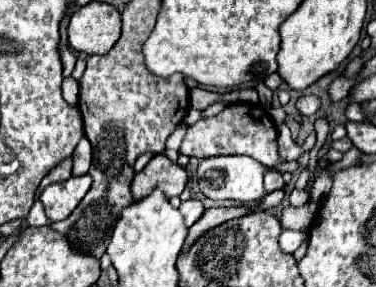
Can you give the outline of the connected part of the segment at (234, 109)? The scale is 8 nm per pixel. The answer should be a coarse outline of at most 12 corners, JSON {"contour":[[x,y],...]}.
{"contour":[[232,103],[190,125],[178,153],[248,155],[280,163],[276,125],[262,105]]}

